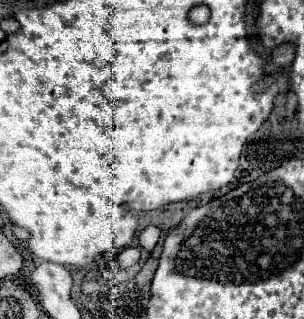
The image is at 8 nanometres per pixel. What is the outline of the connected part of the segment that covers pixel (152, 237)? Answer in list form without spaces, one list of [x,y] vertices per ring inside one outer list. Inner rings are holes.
[[[149,226],[139,234],[139,243],[143,249],[151,253],[159,241],[161,231],[155,226]]]

